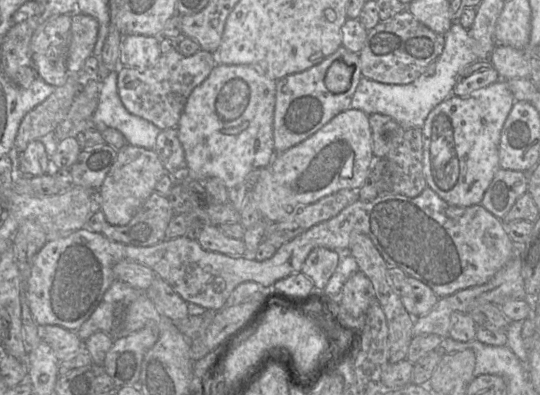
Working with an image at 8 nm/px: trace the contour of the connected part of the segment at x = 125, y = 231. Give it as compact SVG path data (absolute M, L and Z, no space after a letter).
M154 191L127 225L110 224L101 209L92 214L87 227L115 242L148 247L166 239L166 229L174 215L168 197Z

